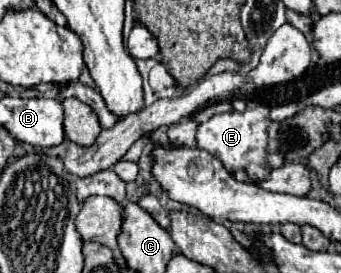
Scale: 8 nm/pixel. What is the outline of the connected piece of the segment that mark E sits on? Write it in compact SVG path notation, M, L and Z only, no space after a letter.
M248 102L246 112L226 112L226 114L216 114L208 122L202 122L198 126L198 148L210 152L214 158L218 158L228 172L236 170L246 170L252 180L262 180L268 176L268 166L264 162L266 156L266 126L270 124L268 120L268 106Z

